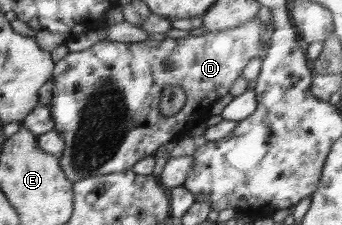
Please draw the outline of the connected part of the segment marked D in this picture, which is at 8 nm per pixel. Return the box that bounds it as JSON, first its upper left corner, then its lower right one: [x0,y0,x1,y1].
[51,16,274,182]

